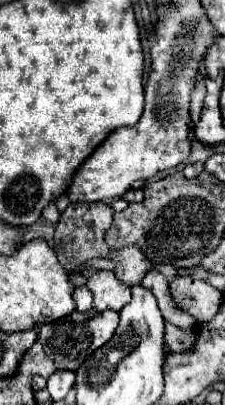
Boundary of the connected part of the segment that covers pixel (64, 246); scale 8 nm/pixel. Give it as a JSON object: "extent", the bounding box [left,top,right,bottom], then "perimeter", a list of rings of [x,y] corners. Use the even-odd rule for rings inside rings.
{"extent":[53,202,113,274],"perimeter":[[[97,202],[97,204],[69,204],[67,206],[67,210],[61,214],[61,218],[55,226],[55,236],[53,236],[57,258],[67,272],[79,274],[87,260],[107,256],[103,238],[105,238],[107,230],[111,228],[111,220],[113,220],[113,210],[101,202]]]}

